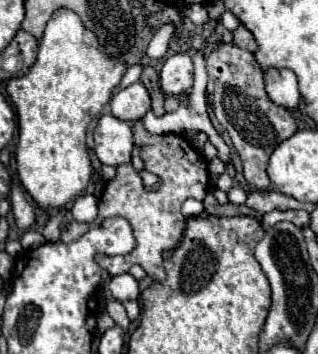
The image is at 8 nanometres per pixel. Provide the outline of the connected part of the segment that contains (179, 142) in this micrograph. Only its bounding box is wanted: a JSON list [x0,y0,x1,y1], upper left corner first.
[96,121,210,281]

